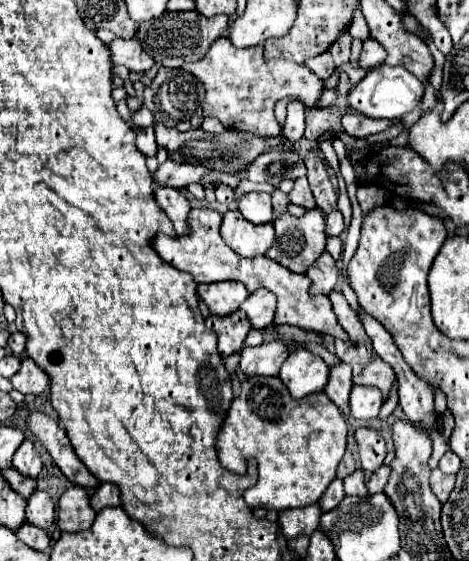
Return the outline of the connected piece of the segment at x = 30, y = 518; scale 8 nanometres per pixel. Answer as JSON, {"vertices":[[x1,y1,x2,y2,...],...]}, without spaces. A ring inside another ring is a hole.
{"vertices":[[35,490,27,500,25,516,27,516,27,522,37,528,43,528,43,530,51,528,51,524,55,522,55,504,49,498,49,494,43,490]]}

